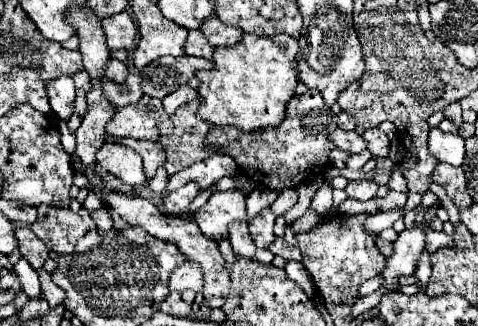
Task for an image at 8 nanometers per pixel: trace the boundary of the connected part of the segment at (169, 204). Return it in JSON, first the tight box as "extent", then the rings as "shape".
{"extent":[162,181,200,217],"shape":[[[190,181],[190,183],[186,183],[184,187],[180,187],[178,191],[166,195],[166,197],[162,199],[162,209],[164,209],[164,213],[168,213],[168,215],[172,215],[172,217],[180,217],[180,215],[188,213],[188,205],[190,205],[192,199],[198,195],[198,191],[200,191],[200,187],[198,187],[194,181]]]}

